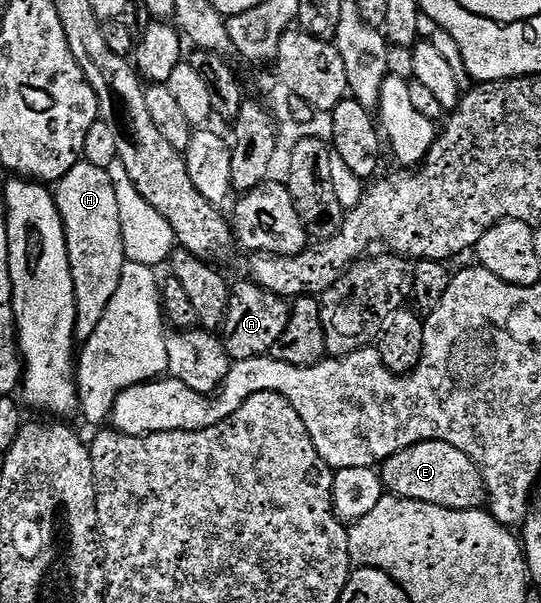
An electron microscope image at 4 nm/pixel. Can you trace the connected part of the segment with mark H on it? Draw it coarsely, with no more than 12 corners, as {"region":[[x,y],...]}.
{"region":[[107,170],[54,187],[75,289],[75,337],[97,332],[128,262]]}

